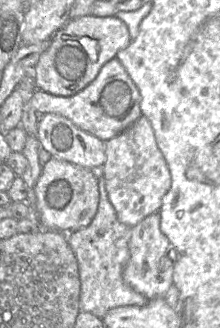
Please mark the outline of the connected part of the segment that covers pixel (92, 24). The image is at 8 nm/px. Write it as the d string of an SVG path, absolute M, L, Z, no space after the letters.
M82 16L68 20L50 40L49 47L40 55L33 69L36 89L55 95L69 97L82 91L99 74L108 61L116 58L119 51L131 43L125 22L116 16Z

